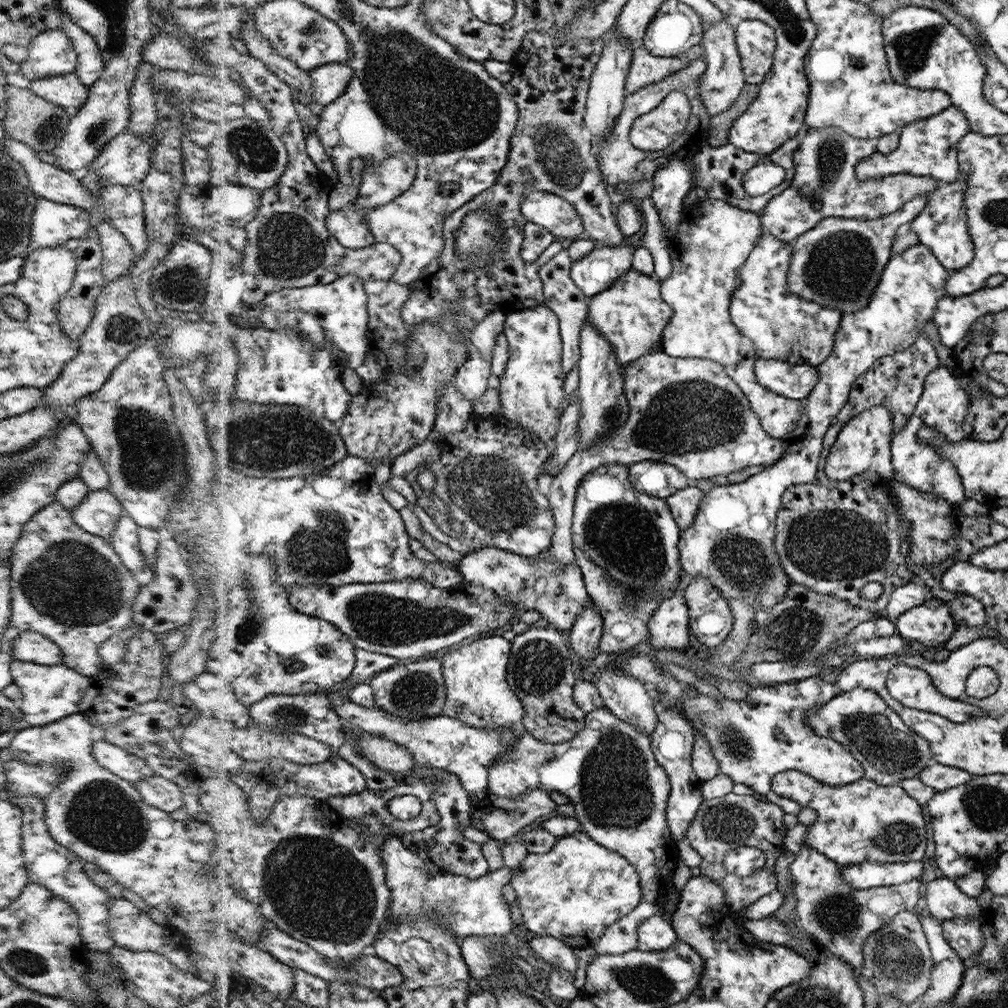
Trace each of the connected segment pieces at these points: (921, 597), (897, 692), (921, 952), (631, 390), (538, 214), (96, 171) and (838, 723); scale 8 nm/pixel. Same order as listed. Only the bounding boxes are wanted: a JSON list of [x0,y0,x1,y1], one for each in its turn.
[[884,580,936,620],[888,665,988,723],[860,912,933,1003],[544,344,786,569],[521,191,585,243],[79,129,156,198],[806,687,933,786]]

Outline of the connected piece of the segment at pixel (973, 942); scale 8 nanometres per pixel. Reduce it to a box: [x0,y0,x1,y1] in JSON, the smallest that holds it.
[941,918,984,966]

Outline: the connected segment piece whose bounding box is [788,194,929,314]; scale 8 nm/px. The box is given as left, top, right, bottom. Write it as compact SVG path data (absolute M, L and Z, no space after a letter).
M929 196L910 199L896 213L874 220L828 217L791 242L793 258L789 268L789 292L802 299L838 310L856 313L869 306L882 272L892 258L892 238L902 224L912 222L928 204Z

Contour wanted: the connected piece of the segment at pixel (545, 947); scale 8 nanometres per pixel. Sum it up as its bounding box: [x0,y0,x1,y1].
[530,936,577,974]

